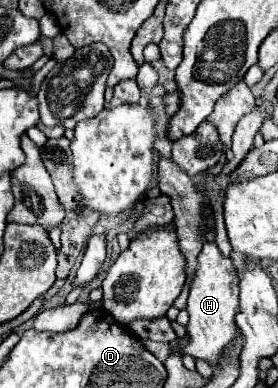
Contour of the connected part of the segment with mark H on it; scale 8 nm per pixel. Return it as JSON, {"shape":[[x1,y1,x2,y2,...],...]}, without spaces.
{"shape":[[207,242,203,244,203,250,199,254,199,268,191,284,189,300,187,300,187,312,189,312,189,324,187,324,187,334,189,334,189,344,181,350,183,354,191,354,193,358,203,358,209,364,219,364,223,358,221,352,227,348,233,338,237,338,239,330,235,326,235,314,237,314,237,268,231,258,225,258,217,244]]}

